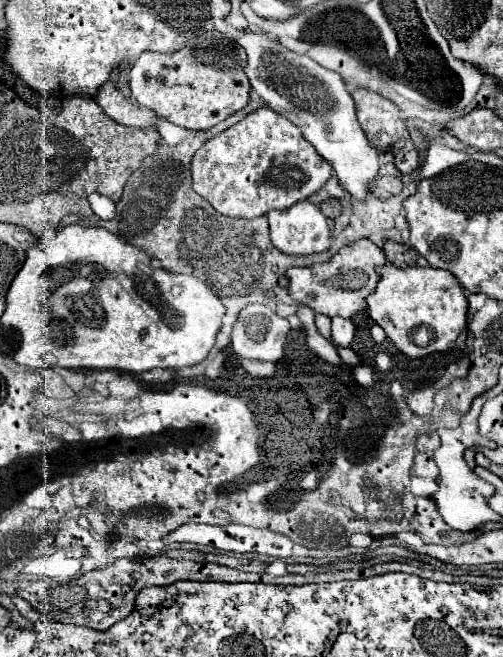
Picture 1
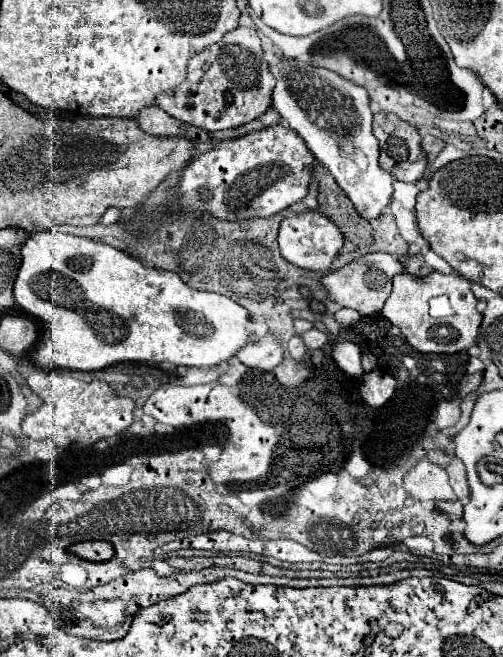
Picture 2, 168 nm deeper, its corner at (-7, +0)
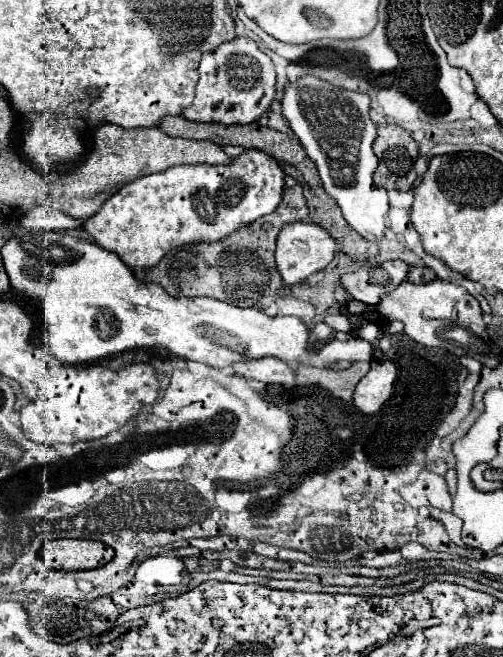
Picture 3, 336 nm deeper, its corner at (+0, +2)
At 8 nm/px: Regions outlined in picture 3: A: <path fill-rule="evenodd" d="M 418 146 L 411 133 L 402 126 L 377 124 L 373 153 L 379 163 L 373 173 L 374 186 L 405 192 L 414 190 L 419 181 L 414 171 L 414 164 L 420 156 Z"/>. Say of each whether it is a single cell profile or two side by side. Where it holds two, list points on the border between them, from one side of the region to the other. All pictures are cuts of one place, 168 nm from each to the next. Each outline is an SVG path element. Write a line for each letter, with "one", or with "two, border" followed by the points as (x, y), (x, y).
A: one

